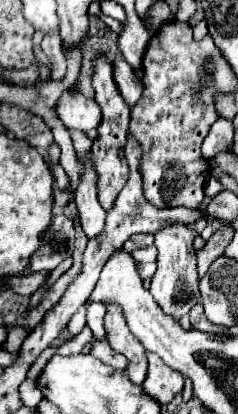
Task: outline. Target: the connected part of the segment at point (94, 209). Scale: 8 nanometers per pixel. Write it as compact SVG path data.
M84 155L80 159L88 165L88 169L82 177L82 183L78 185L78 191L76 191L76 205L80 211L80 223L82 223L86 237L94 239L94 237L102 235L102 227L106 223L106 211L102 209L102 205L98 203L98 197L96 197L96 181L98 179L92 169L90 157Z

